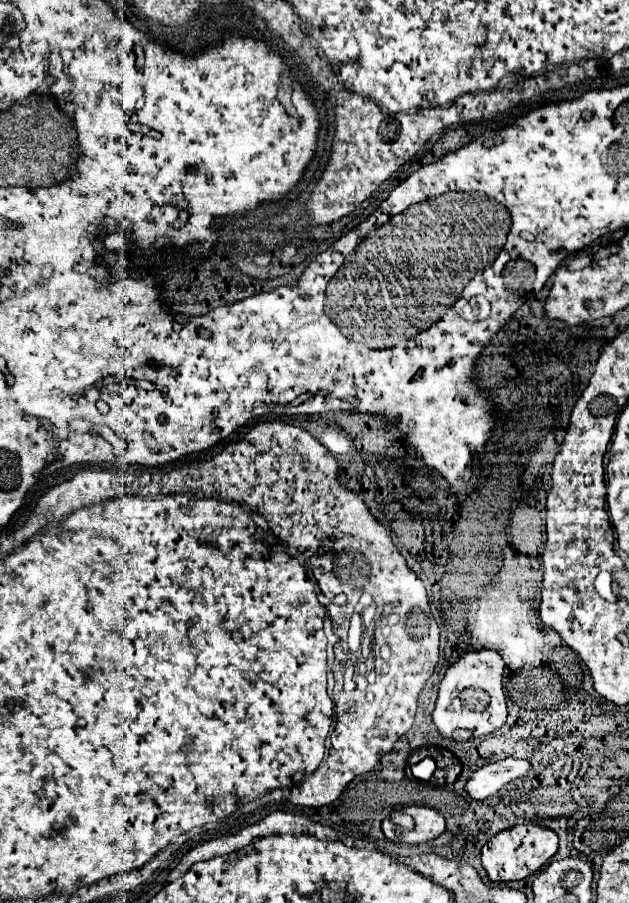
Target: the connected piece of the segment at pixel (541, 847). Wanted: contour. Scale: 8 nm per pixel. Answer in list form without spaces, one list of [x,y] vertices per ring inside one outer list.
[[[522,824],[508,830],[498,832],[494,838],[490,838],[482,848],[482,866],[488,872],[488,878],[496,884],[512,882],[512,880],[524,880],[530,874],[538,872],[556,852],[558,848],[558,836],[550,828]]]

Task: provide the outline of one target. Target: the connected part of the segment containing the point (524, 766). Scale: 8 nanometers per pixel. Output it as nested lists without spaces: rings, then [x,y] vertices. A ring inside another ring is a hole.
[[[504,758],[494,764],[486,764],[478,768],[472,778],[466,782],[466,794],[472,800],[486,800],[498,790],[502,790],[506,784],[510,784],[516,778],[526,776],[532,770],[532,764],[528,760],[518,758]]]

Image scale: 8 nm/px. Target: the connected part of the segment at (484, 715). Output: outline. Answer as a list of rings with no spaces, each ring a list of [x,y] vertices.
[[[494,650],[470,652],[464,654],[456,664],[452,664],[444,680],[440,682],[436,708],[432,712],[436,730],[444,738],[466,742],[502,728],[508,716],[506,696],[502,688],[502,674],[504,674],[504,660]]]

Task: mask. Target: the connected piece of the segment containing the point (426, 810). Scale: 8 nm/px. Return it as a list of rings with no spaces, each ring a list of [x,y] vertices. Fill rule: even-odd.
[[[406,806],[404,812],[414,816],[414,820],[416,820],[414,830],[402,830],[402,828],[394,826],[390,822],[390,818],[386,818],[382,822],[382,832],[392,842],[406,842],[406,844],[428,842],[428,840],[438,838],[446,828],[444,816],[438,810],[430,808],[430,806]]]

